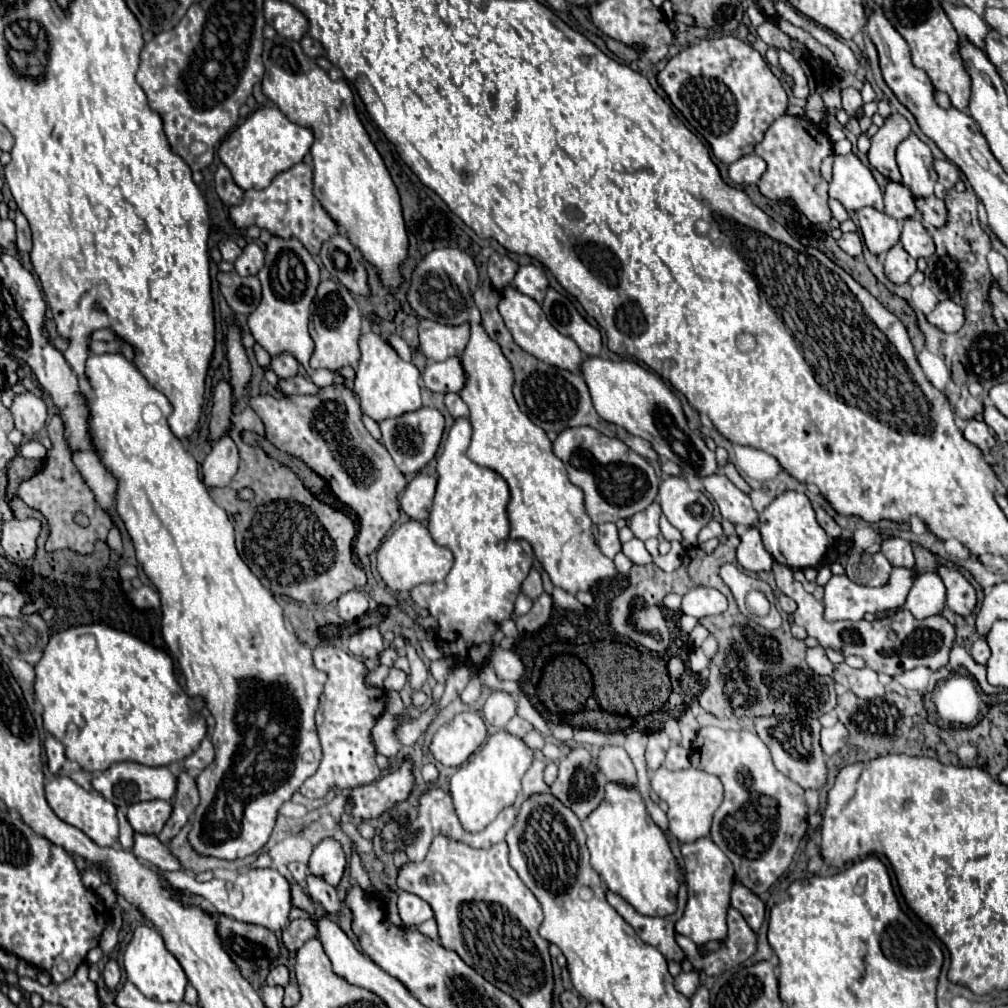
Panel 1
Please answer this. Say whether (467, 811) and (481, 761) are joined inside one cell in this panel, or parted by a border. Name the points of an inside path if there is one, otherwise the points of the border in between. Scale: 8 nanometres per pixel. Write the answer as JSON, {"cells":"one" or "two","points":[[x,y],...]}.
{"cells":"one","points":[[460,787]]}

